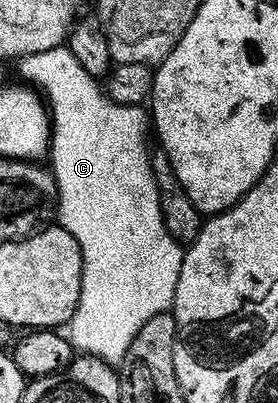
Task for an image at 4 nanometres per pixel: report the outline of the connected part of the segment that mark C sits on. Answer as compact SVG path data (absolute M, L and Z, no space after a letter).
M65 45L45 50L44 53L31 54L18 60L20 75L25 79L24 82L30 83L37 88L48 105L49 116L52 121L51 145L49 148L50 170L55 177L55 183L58 185L58 204L57 221L58 224L72 233L82 251L82 279L81 295L78 297L77 309L74 311L74 317L67 325L67 335L72 346L81 353L97 356L107 363L117 365L122 362L133 337L140 331L141 326L146 321L156 315L158 312L168 311L172 308L175 299L177 277L181 269L184 248L175 238L165 229L164 219L161 217L160 193L156 185L156 177L152 173L151 152L149 153L146 145L147 131L149 135L149 117L142 106L119 104L108 97L102 89L100 82L91 74L86 73L77 62L71 50Z

